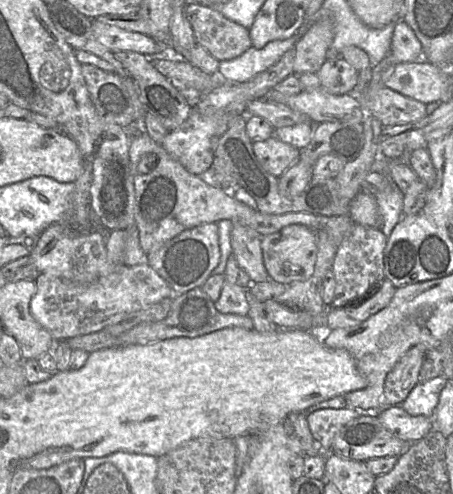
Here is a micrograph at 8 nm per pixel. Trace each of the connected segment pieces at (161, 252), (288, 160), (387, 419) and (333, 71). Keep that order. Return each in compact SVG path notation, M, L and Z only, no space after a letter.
M205 223L184 230L148 254L148 264L166 282L173 294L182 294L200 287L211 275L220 259L217 223Z
M274 135L266 140L255 140L252 146L262 167L276 177L283 175L299 159L299 149L282 142Z
M401 405L385 407L378 412L385 428L408 444L419 441L434 428L432 417L412 416Z
M342 56L334 60L326 60L316 74L320 88L333 95L351 93L359 78L359 72Z

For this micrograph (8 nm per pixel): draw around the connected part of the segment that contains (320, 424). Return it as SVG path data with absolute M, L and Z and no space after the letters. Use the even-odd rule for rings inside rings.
M351 406L341 409L320 409L310 413L306 419L313 437L322 447L324 453L330 448L336 433L347 423L361 415Z

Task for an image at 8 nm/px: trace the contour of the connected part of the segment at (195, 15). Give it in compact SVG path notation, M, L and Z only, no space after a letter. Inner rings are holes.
M189 1L185 12L195 42L219 62L236 58L252 47L249 29L227 19L216 7Z

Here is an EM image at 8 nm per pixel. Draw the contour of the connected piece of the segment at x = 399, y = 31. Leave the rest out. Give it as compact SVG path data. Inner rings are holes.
M397 21L391 39L390 53L395 62L408 63L422 59L422 46L411 27Z

